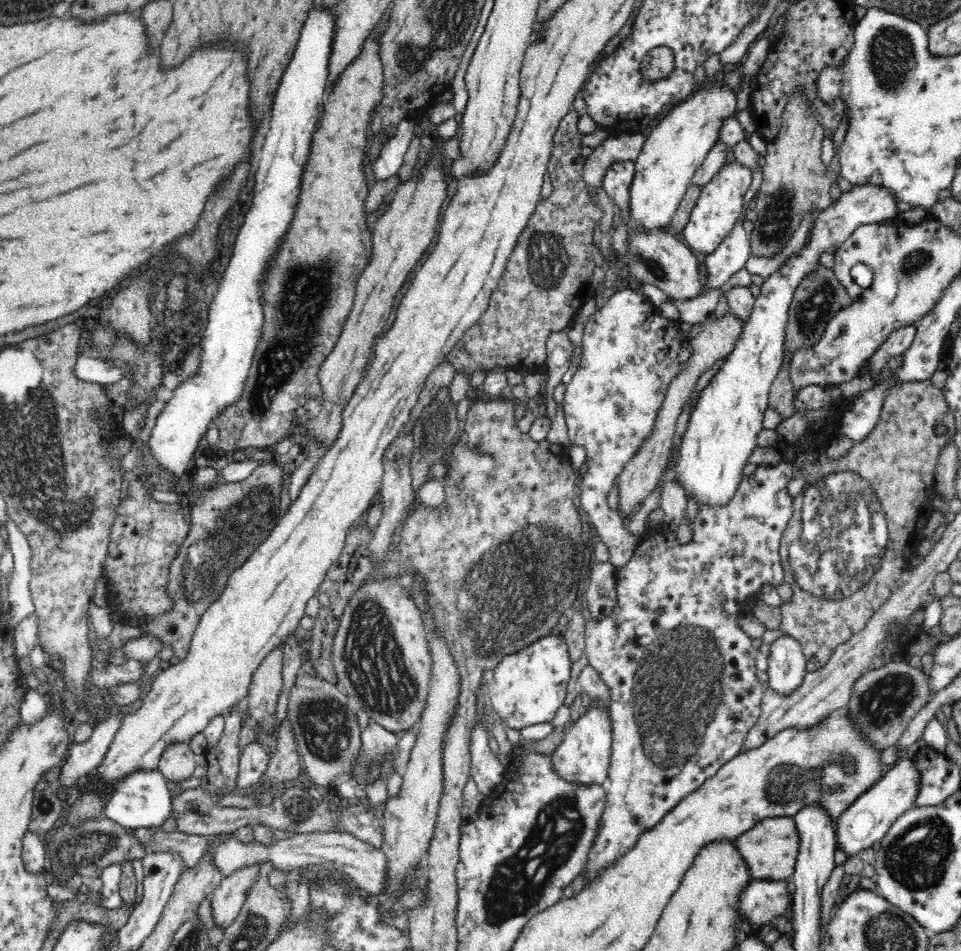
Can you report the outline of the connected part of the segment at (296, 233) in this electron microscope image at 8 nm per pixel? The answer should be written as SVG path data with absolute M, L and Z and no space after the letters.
M378 36L370 38L368 42L365 43L362 54L341 74L341 77L337 80L333 91L326 95L325 101L325 111L322 114L320 121L318 122L318 127L313 136L312 150L310 156L303 172L302 179L302 188L300 193L300 200L298 201L298 206L296 209L296 214L294 215L292 226L288 234L285 236L281 252L276 256L274 264L270 266L270 272L268 272L268 278L266 278L266 324L264 324L262 338L260 339L258 350L256 356L254 356L254 362L252 362L252 368L250 374L246 380L244 392L240 397L240 400L236 404L231 405L227 408L226 411L222 412L218 418L216 418L216 426L219 429L220 438L222 445L226 445L231 438L250 438L250 446L256 446L256 448L263 448L272 446L275 442L281 442L285 437L289 436L290 428L292 428L292 421L296 416L296 409L300 404L300 394L308 392L308 386L316 380L316 370L318 370L318 364L321 364L328 356L328 353L331 352L331 349L334 347L334 342L338 340L338 334L342 330L342 324L350 312L352 305L352 300L354 300L354 282L356 278L360 276L364 266L368 264L368 258L370 258L370 244L372 244L372 235L371 231L368 230L365 221L364 209L362 209L362 202L366 198L367 194L367 184L369 182L369 176L367 174L367 169L364 166L365 154L368 146L368 137L370 136L370 130L368 128L368 122L370 122L370 110L372 106L380 100L380 88L382 88L383 80L383 68L380 59L378 58Z

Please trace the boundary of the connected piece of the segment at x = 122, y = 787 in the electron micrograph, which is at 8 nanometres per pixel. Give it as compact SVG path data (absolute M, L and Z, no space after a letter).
M158 770L133 772L122 780L113 790L109 803L105 806L105 816L113 818L118 824L138 829L157 829L173 816L174 786Z

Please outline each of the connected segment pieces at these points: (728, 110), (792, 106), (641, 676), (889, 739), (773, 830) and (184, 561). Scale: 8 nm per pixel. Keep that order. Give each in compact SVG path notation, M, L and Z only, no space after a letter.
M707 81L691 99L684 101L647 132L644 147L635 160L628 204L623 211L637 230L658 231L670 226L681 200L693 184L695 172L714 142L718 141L718 126L737 108L737 96L724 87L714 89L714 83Z
M798 93L789 99L779 136L768 143L768 153L761 162L762 183L754 200L756 221L749 234L750 250L756 258L774 258L780 254L812 204L820 211L832 204L829 190L834 184L835 174L824 171L825 165L820 163L823 134L813 123L813 110L804 100L805 97Z
M836 418L828 420L825 424L829 425L828 430L806 431L804 437L794 444L790 444L788 449L783 452L785 459L777 466L771 465L758 466L757 469L742 480L741 488L734 499L725 507L719 509L710 509L710 507L699 507L699 511L693 521L693 539L689 543L681 545L676 540L675 531L662 528L660 532L646 534L637 546L634 556L628 564L619 568L618 580L616 583L616 602L612 610L602 616L595 618L590 616L586 621L584 632L584 654L587 655L589 663L596 669L598 676L608 689L608 705L611 716L613 741L611 750L611 761L609 764L610 788L608 788L606 806L600 820L598 820L598 830L595 834L593 844L586 854L586 861L579 875L584 880L584 888L593 885L600 880L610 868L618 864L630 850L636 848L638 840L642 834L656 828L665 814L668 814L685 796L688 796L694 789L700 788L702 782L710 776L716 774L716 770L730 758L738 756L738 753L744 748L746 737L750 729L756 724L757 718L761 715L763 708L762 697L764 694L764 684L758 680L758 666L756 666L757 650L752 644L752 639L748 637L740 628L737 628L734 616L742 610L742 601L748 602L750 598L757 599L760 584L771 582L776 585L782 583L783 568L781 557L779 556L780 534L786 528L786 522L790 518L791 496L787 492L787 483L792 476L792 467L786 465L786 461L802 450L814 450L816 446L825 447L828 438L832 436L832 431L836 431L834 422Z
M906 662L886 665L884 671L869 672L854 684L854 692L849 697L849 709L857 716L862 732L886 749L898 744L899 738L909 729L917 712L934 696L936 690L931 685L931 675L921 668Z
M772 816L762 819L755 828L737 838L742 855L750 866L754 880L787 881L795 871L796 862L802 848L802 837L797 820L793 816Z
M276 460L266 461L258 465L247 478L242 482L224 482L214 484L210 488L200 489L193 496L192 502L188 503L186 516L182 519L188 524L188 532L184 536L180 548L174 552L174 558L170 560L168 574L164 591L168 595L170 606L166 606L158 614L145 613L144 616L135 614L120 613L114 620L114 630L111 639L111 646L124 648L128 641L140 637L154 637L160 641L162 648L172 648L174 656L182 659L188 652L190 640L194 630L202 616L202 613L226 590L230 576L234 574L241 564L255 551L255 548L268 536L271 528L282 518L280 513L280 482L286 467L280 465Z

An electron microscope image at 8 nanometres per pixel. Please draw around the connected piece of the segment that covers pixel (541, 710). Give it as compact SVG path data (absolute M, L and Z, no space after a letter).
M552 633L538 638L518 652L503 656L487 686L496 717L507 728L516 730L532 724L550 723L558 708L564 705L572 664L565 638Z

